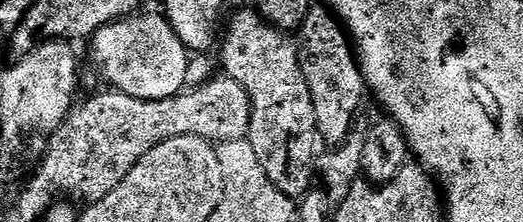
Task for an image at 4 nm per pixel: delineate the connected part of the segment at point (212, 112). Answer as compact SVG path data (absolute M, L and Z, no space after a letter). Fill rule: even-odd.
M224 73L166 99L166 136L169 139L191 135L206 139L215 145L227 143L247 138L251 121L252 105L246 86L240 81L230 79Z

